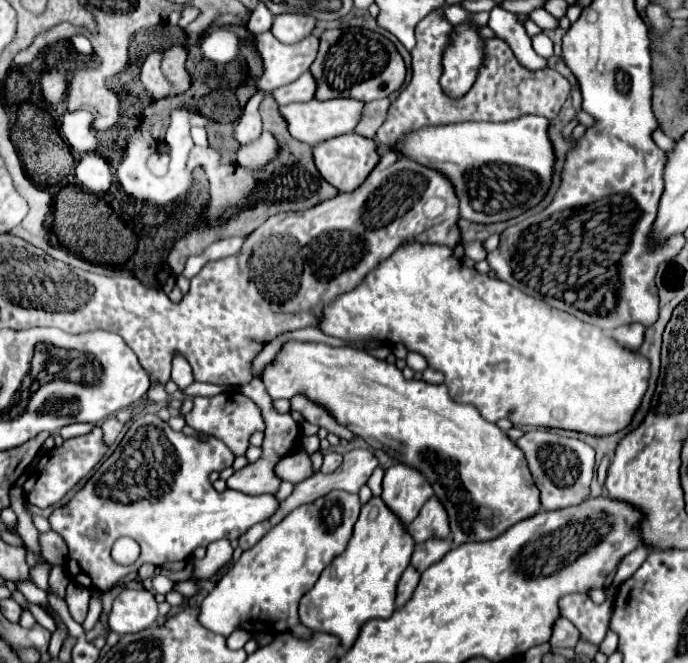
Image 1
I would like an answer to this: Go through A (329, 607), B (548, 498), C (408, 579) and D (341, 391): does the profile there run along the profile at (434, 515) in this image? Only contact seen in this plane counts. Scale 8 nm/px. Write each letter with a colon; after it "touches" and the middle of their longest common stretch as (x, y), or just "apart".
A: touches (410, 535)
B: apart
C: apart
D: touches (444, 513)

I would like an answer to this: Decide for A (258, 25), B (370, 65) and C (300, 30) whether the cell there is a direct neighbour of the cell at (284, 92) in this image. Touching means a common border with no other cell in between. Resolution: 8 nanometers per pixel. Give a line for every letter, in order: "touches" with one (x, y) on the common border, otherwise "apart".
A: apart
B: touches (316, 82)
C: apart

